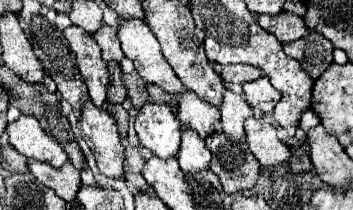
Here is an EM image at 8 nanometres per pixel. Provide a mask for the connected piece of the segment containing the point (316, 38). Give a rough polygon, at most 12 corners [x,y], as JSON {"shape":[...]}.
{"shape":[[315,30],[283,50],[317,80],[333,62],[333,44]]}

